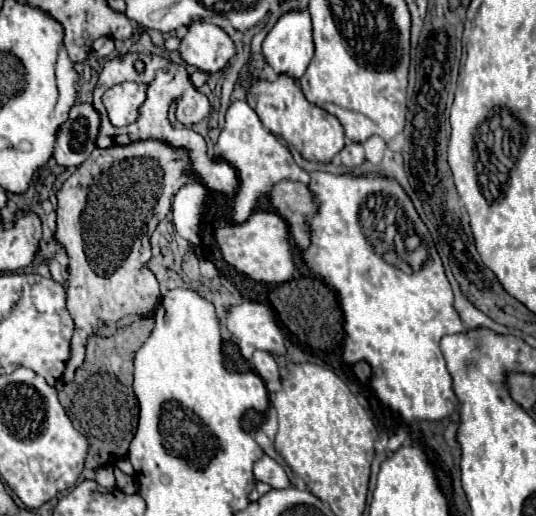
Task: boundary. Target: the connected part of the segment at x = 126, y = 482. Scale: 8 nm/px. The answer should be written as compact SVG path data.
M114 466L114 474L116 474L118 488L120 488L122 492L126 492L126 494L134 494L134 492L136 492L136 482L134 482L132 476L124 474L124 472L122 472L120 468L116 468L116 466Z

